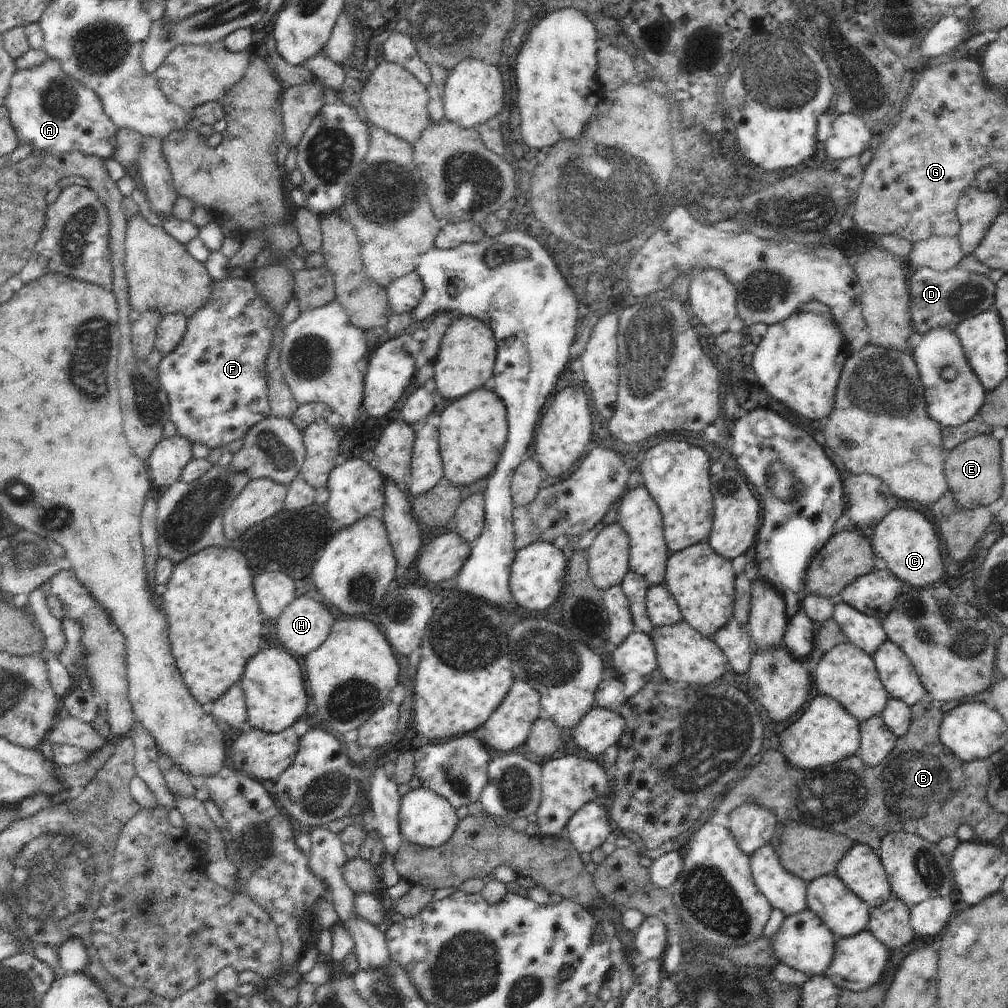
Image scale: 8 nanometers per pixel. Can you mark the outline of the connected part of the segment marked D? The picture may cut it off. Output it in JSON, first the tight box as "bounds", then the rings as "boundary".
{"bounds":[908,267,996,335],"boundary":[[[919,267],[908,280],[911,303],[909,313],[911,314],[911,325],[915,332],[925,335],[932,329],[942,327],[955,332],[955,328],[964,320],[985,313],[992,308],[995,299],[996,285],[984,275],[969,272],[966,269],[952,267],[946,272],[938,272],[930,267]]]}

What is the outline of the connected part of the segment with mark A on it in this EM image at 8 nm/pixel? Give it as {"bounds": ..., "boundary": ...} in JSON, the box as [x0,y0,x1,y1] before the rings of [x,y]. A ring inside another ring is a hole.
{"bounds":[3,58,118,159],"boundary":[[[47,58],[38,68],[16,70],[3,102],[20,144],[33,146],[37,155],[58,156],[80,151],[110,159],[117,147],[118,129],[104,112],[101,98],[81,82],[70,78],[58,61]]]}

